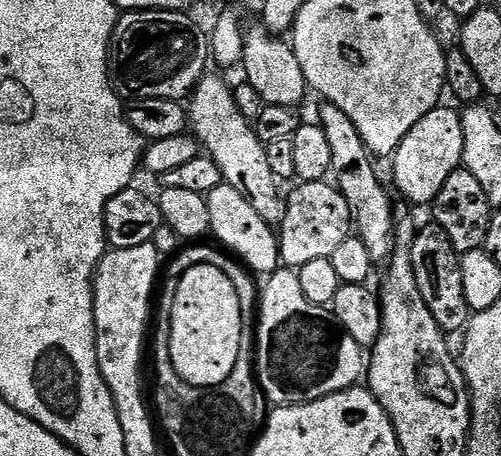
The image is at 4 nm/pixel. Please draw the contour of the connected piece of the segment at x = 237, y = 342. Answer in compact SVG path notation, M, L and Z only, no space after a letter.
M195 263L180 277L179 284L175 287L175 296L171 299L169 322L171 324L171 332L169 333L169 347L165 354L171 361L172 371L175 371L184 383L194 387L216 387L221 385L221 381L225 381L225 377L229 377L229 373L233 373L233 365L237 365L237 353L244 350L245 347L245 343L243 343L243 307L239 304L239 291L235 288L234 281L221 268L214 267L211 263Z

